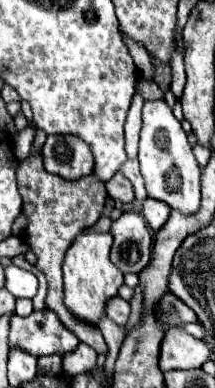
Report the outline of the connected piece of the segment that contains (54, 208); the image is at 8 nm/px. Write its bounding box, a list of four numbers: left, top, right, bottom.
[17,153,107,355]

